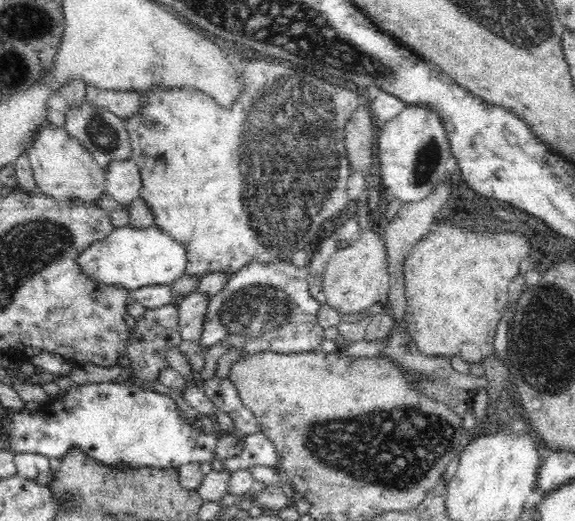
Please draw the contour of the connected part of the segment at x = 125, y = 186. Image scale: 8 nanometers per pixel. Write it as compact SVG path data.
M132 159L113 161L106 170L106 193L117 202L130 205L140 197L141 171Z

